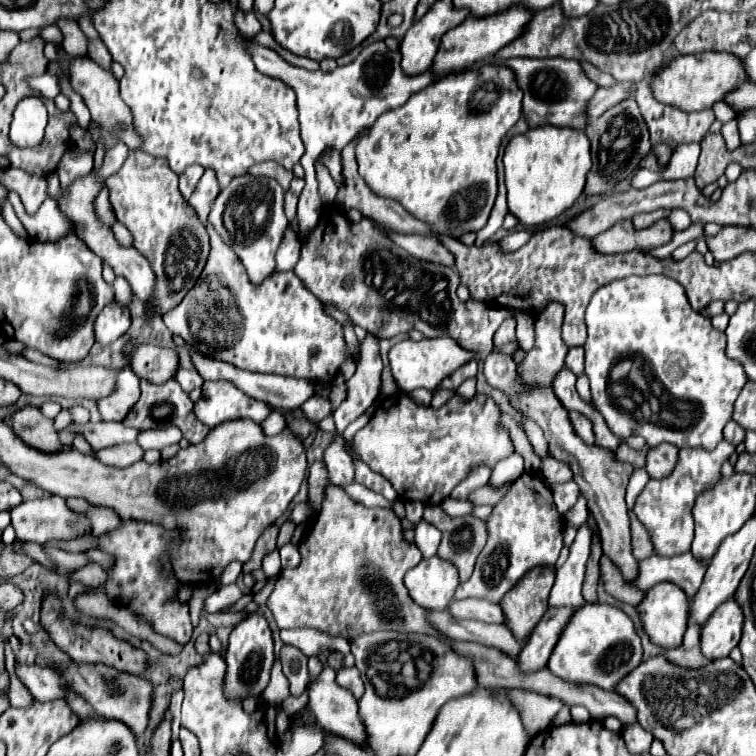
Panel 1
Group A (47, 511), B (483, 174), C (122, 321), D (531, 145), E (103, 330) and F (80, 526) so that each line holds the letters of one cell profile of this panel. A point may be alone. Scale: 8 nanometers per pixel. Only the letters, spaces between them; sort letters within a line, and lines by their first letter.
A F
B
C E
D

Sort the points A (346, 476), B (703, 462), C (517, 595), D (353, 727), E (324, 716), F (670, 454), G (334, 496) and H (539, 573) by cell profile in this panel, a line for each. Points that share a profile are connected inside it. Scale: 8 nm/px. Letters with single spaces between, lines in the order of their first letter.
A
B
C H
D E
F
G

